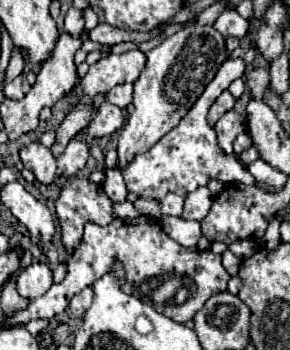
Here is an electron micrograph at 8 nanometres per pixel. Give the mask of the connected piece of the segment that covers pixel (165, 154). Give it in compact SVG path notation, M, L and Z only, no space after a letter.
M226 59L222 63L216 77L208 83L204 93L198 97L198 101L186 113L186 117L182 117L182 121L170 133L166 133L166 137L162 137L152 149L134 157L134 161L130 161L126 165L126 169L122 169L126 187L130 193L136 193L138 197L144 197L144 199L162 201L162 197L166 193L176 193L176 195L184 197L190 191L194 191L202 185L208 185L210 179L218 179L224 183L244 183L244 185L256 183L256 179L248 173L248 169L242 163L238 163L238 159L234 155L228 155L220 149L214 127L206 119L208 107L216 101L216 97L224 89L228 89L228 85L234 79L238 79L242 75L244 75L244 59Z

